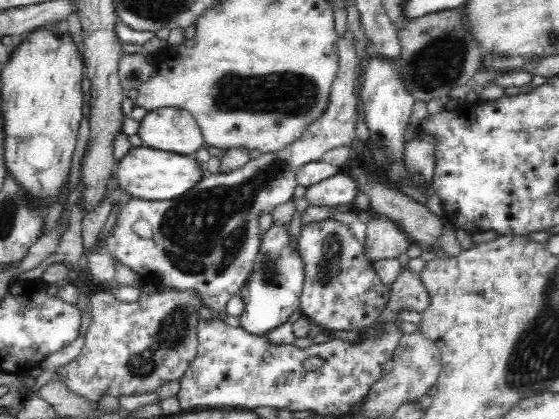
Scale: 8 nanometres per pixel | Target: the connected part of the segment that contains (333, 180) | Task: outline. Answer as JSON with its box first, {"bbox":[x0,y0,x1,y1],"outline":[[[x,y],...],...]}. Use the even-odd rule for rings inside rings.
{"bbox":[304,172,358,207],"outline":[[[339,172],[318,184],[306,187],[304,197],[312,206],[334,207],[353,203],[358,189],[351,176]]]}

